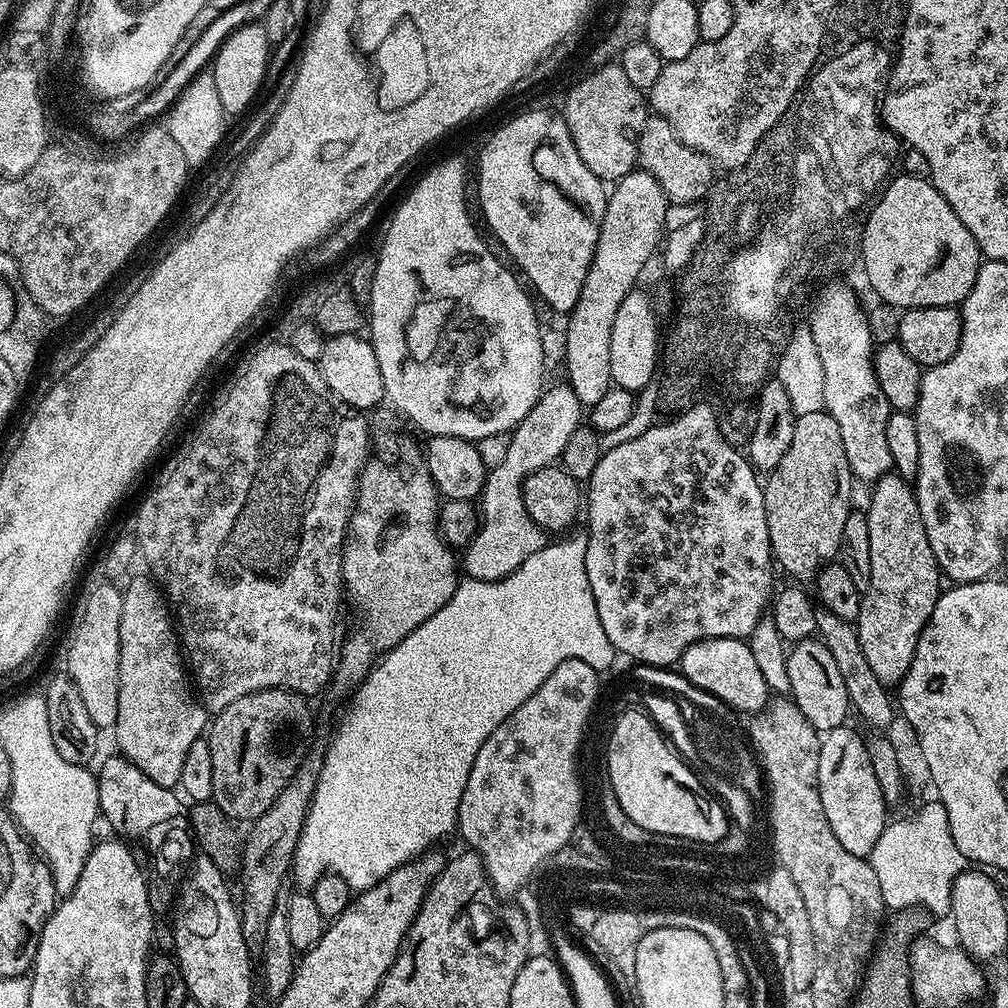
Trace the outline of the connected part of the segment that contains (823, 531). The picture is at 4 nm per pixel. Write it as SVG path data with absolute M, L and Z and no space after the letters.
M826 411L797 416L790 450L786 450L776 469L767 473L762 484L766 526L770 530L775 563L779 567L781 564L794 579L811 581L819 569L837 559L842 542L842 526L846 526L846 518L854 508L854 504L851 504L852 484L854 485L854 477L848 465L846 450L842 446L838 422L834 422L834 418L830 418Z

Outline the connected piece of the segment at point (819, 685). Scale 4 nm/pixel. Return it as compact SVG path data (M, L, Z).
M819 638L798 640L791 645L787 653L790 676L790 698L806 714L806 722L814 726L816 731L825 734L835 727L842 727L850 716L850 705L846 686L842 682L842 673L838 671L838 662L834 662L834 654Z

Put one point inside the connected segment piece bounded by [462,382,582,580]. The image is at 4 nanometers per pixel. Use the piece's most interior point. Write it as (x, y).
(507, 535)

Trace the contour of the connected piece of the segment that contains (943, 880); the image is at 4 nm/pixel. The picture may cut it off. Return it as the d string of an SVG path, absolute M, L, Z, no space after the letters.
M932 798L929 804L922 805L909 820L893 819L888 822L874 845L870 863L874 874L878 877L878 886L882 886L885 909L922 908L933 914L949 911L952 887L958 874L966 868L962 850L958 850L958 845L954 843L954 834L950 834L946 806L936 798Z

